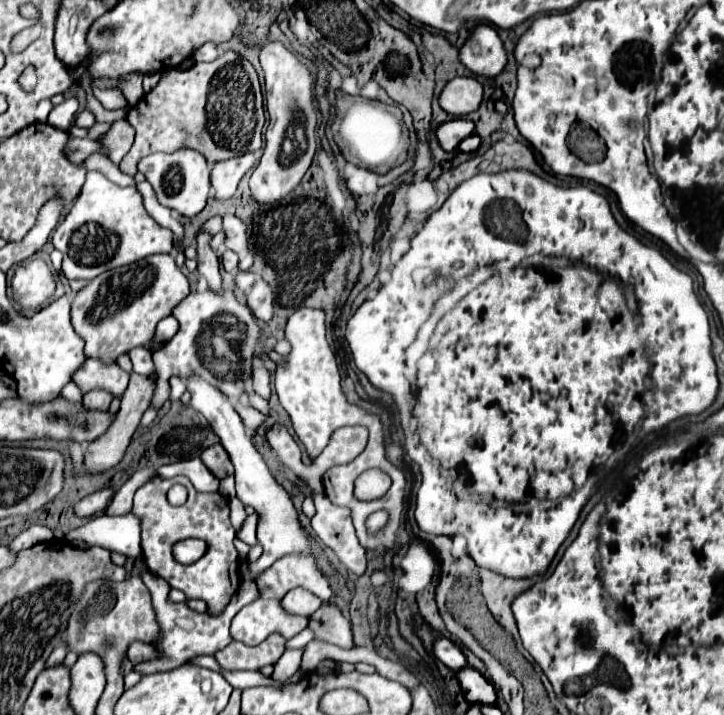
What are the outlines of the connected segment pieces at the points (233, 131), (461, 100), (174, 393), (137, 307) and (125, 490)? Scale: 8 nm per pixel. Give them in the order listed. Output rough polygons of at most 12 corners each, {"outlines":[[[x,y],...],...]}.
{"outlines":[[[229,50],[169,70],[127,114],[135,144],[213,166],[261,148],[263,96]],[[453,78],[439,104],[453,116],[477,110],[483,86],[475,78]],[[177,376],[169,380],[169,400],[175,402],[185,392],[185,382]],[[171,254],[99,274],[71,306],[85,356],[149,348],[187,294]],[[151,468],[137,470],[115,494],[109,516],[129,514],[133,494],[147,478],[155,474]]]}

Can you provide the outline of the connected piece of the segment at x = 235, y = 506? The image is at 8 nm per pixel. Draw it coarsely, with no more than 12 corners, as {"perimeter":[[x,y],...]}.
{"perimeter":[[231,500],[231,524],[235,530],[245,520],[245,506],[237,500]]}

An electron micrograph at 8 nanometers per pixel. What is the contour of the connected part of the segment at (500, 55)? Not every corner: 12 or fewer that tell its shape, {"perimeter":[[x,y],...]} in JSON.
{"perimeter":[[477,26],[459,54],[471,72],[495,78],[507,66],[491,26]]}

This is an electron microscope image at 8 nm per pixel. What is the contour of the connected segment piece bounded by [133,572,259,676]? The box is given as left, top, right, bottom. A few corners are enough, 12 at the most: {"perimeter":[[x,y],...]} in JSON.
{"perimeter":[[147,572],[159,636],[157,658],[133,666],[167,672],[233,642],[233,616],[259,598],[243,582],[219,616],[169,600],[169,584]]}

